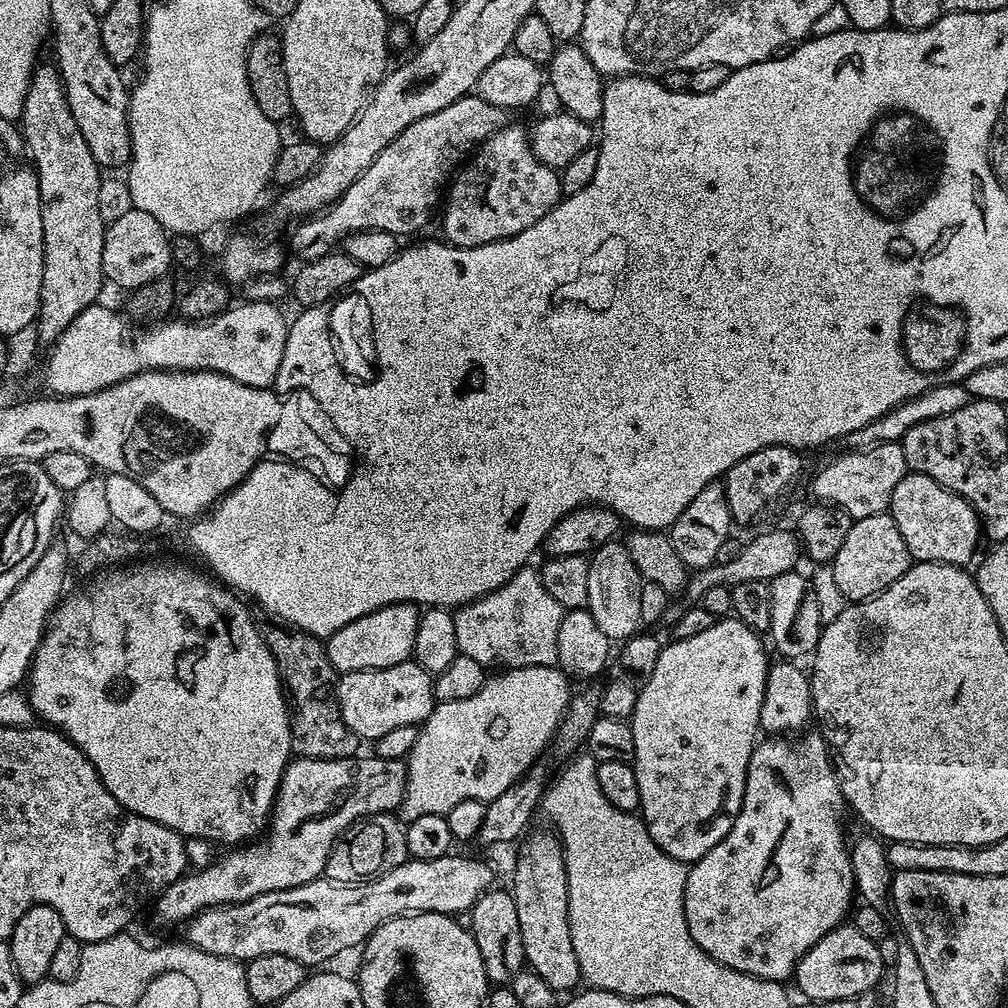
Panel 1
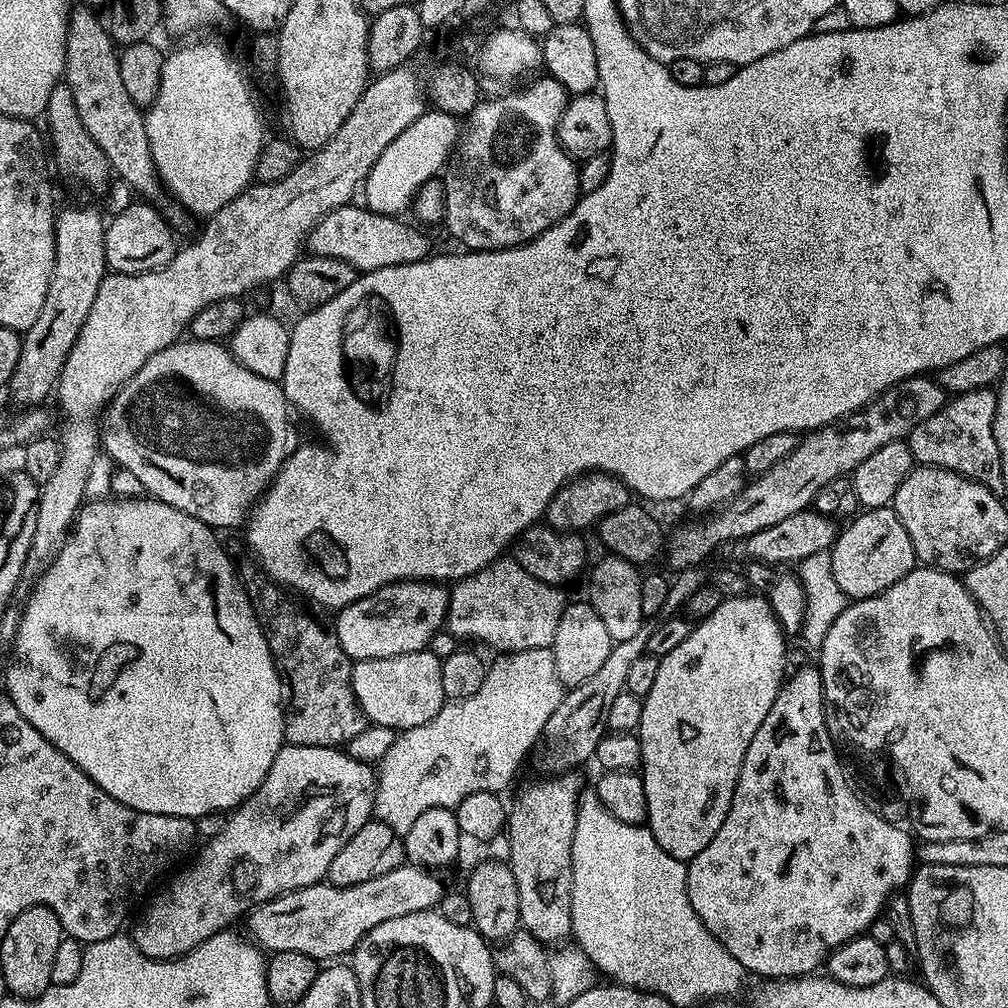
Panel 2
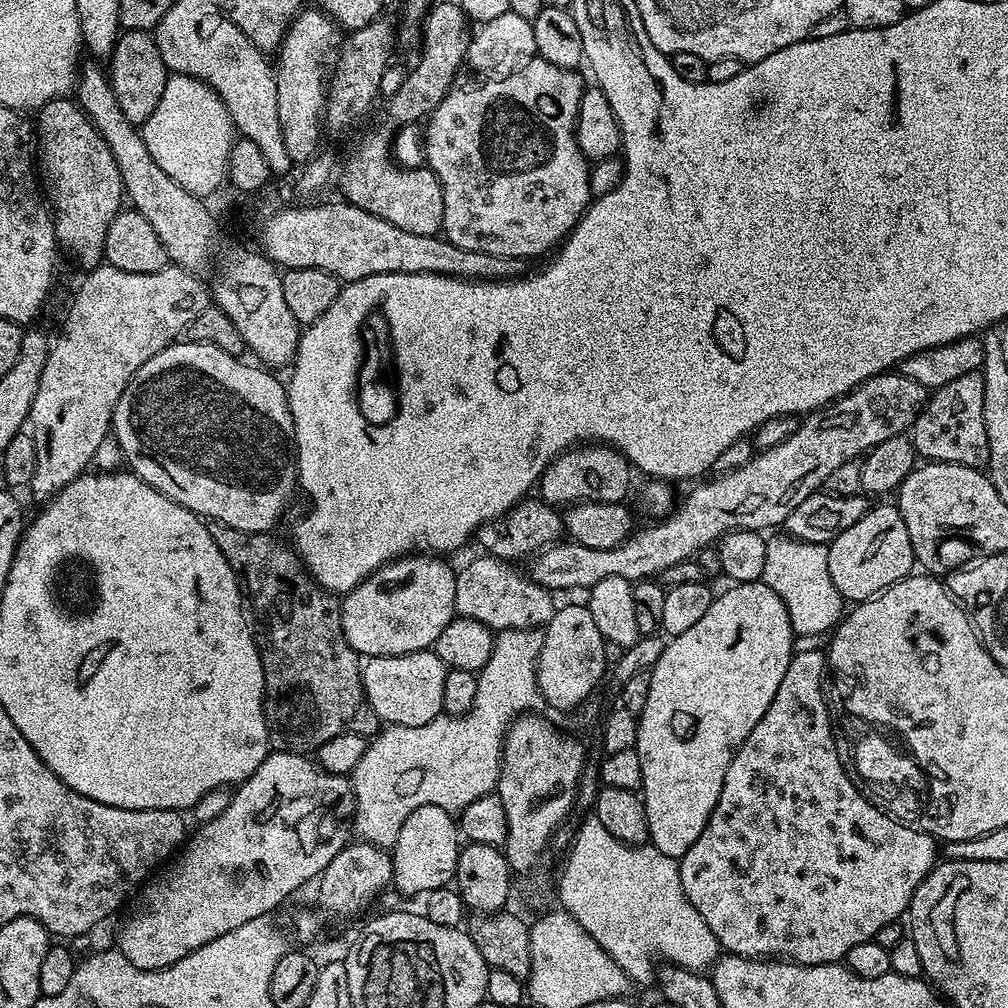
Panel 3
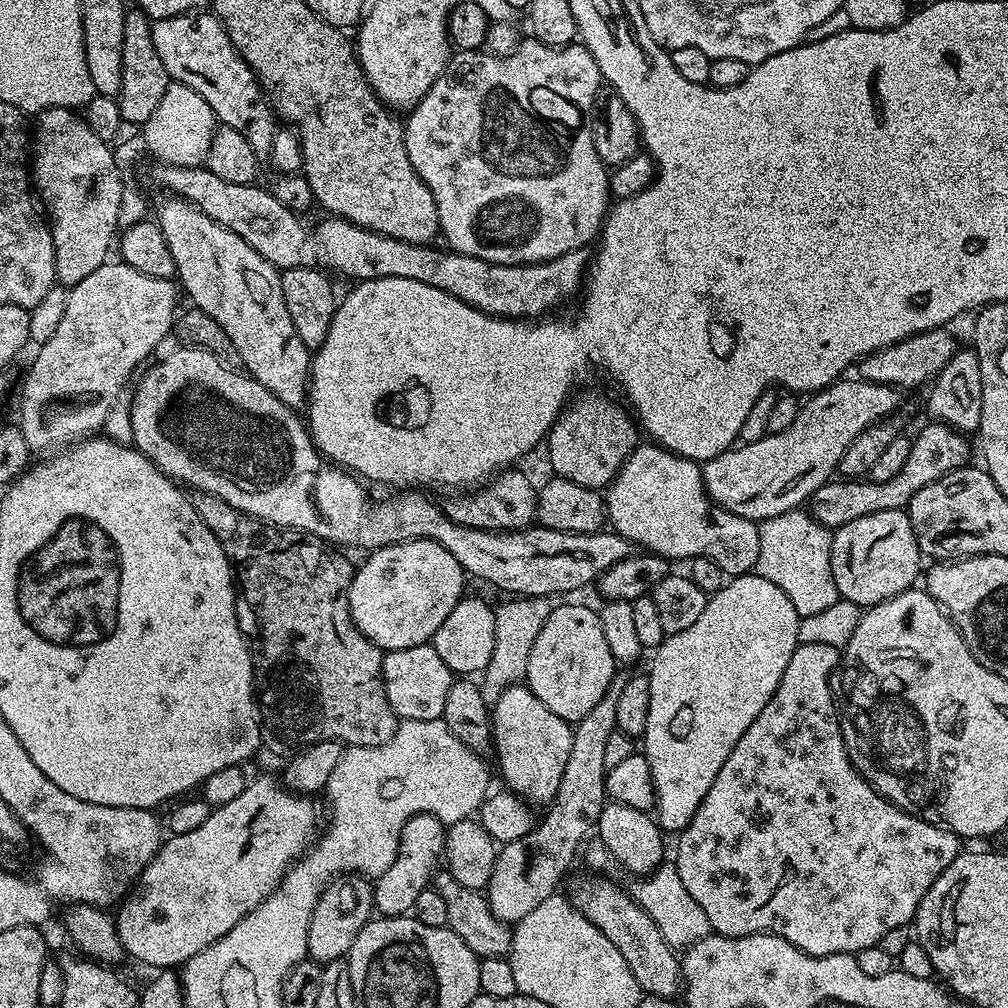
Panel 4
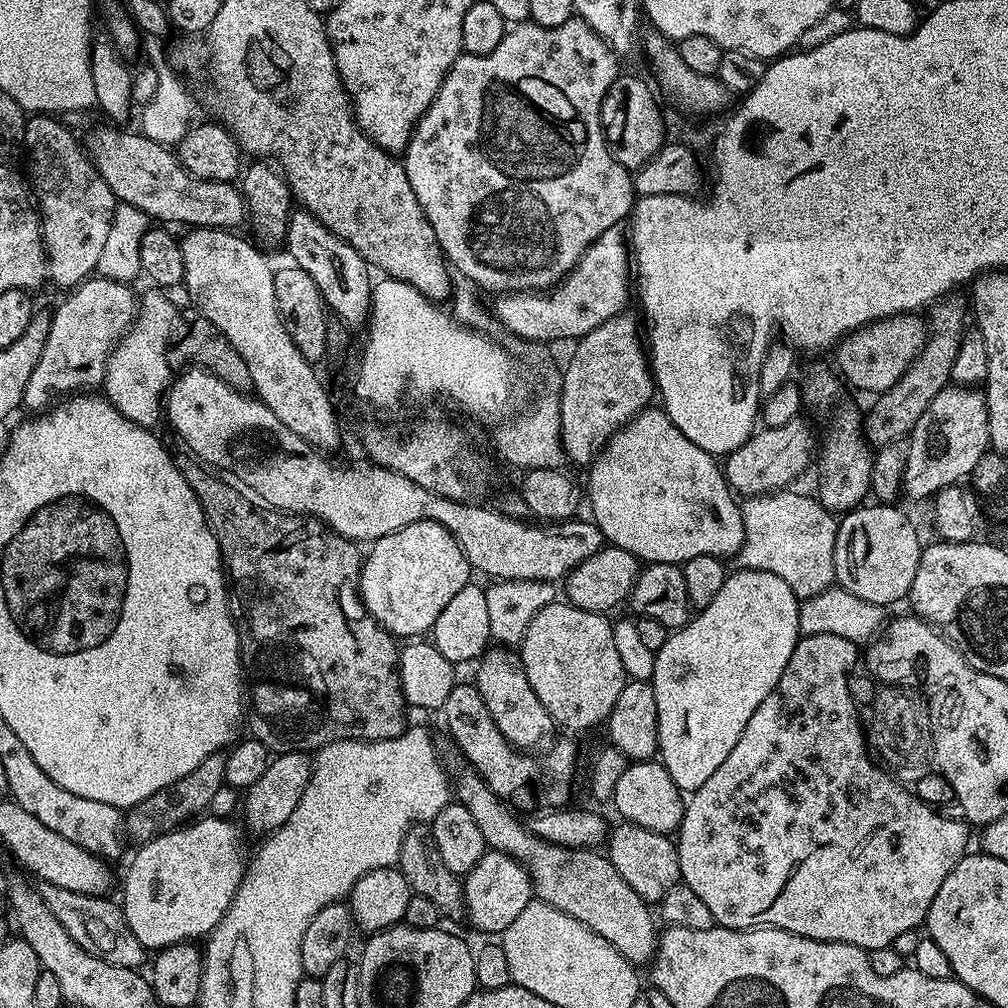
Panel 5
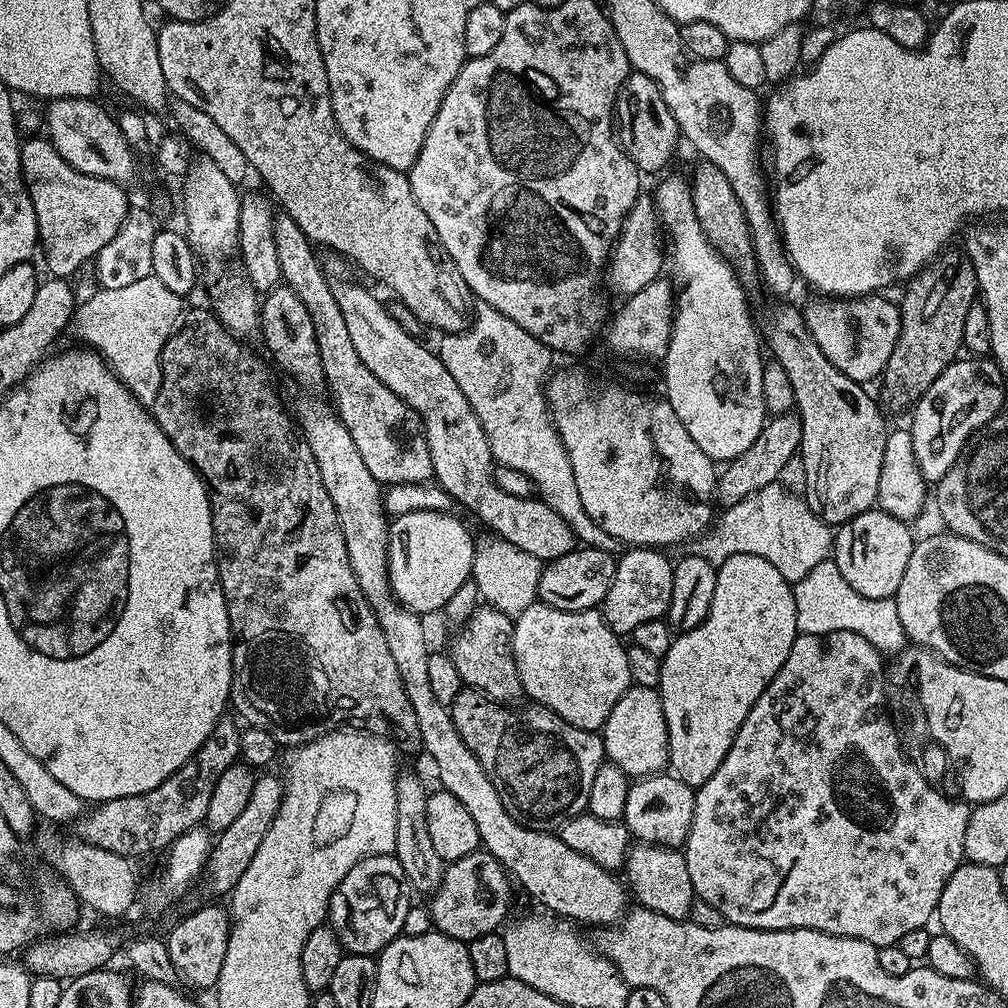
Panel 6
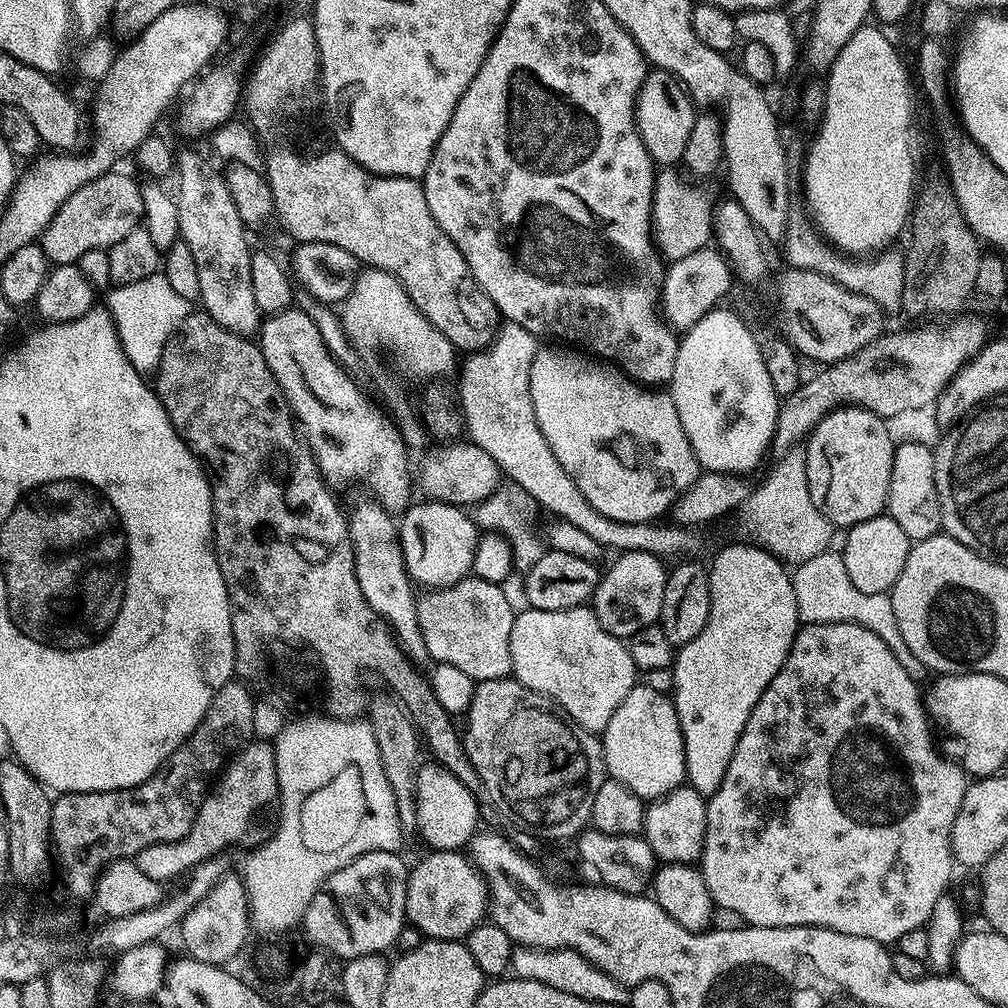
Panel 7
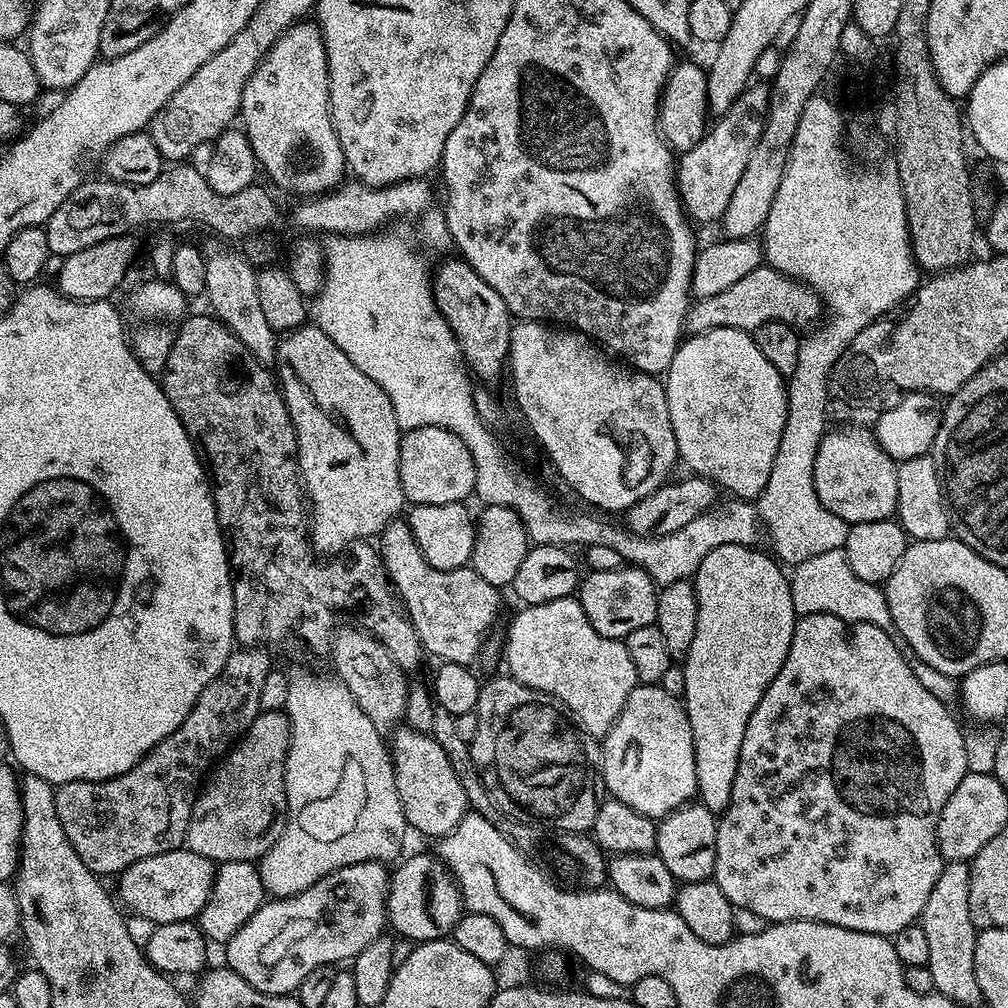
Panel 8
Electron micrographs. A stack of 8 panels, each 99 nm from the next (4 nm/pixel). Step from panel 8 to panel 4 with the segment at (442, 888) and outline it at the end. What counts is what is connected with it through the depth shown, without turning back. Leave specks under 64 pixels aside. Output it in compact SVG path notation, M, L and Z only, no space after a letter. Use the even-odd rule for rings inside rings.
M618 670L614 674L606 694L602 694L598 706L594 706L594 710L590 710L590 714L586 714L586 718L582 718L573 727L570 758L566 758L566 770L562 770L562 782L558 782L558 794L552 799L552 803L547 805L545 812L548 813L544 816L544 824L538 825L537 828L535 825L527 836L524 836L521 840L503 845L496 853L494 870L490 874L486 895L490 910L499 920L503 920L509 926L515 925L517 920L526 918L526 914L530 914L530 910L534 910L534 906L546 902L546 898L557 895L559 888L556 887L559 886L560 879L567 874L568 867L571 866L572 859L576 856L576 851L578 851L578 856L582 845L589 839L589 837L587 838L588 832L590 836L594 828L594 822L602 814L606 803L604 778L608 771L606 766L606 741L610 739L612 732L617 731L618 697L626 687L628 677L629 673L627 671Z

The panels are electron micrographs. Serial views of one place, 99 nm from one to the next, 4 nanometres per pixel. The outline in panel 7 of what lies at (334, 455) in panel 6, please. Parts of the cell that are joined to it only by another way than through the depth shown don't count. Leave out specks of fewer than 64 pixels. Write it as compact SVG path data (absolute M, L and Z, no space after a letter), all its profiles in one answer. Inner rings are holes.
M376 498L360 500L353 506L352 512L347 513L348 533L352 539L352 549L354 550L354 570L358 574L358 586L362 590L362 598L373 610L377 617L388 625L393 636L396 637L397 644L400 645L401 652L413 665L421 666L429 663L426 641L422 638L422 630L418 626L418 610L416 609L417 593L412 593L414 589L413 581L410 579L406 566L404 565L404 555L400 545L400 530L393 513L386 511Z

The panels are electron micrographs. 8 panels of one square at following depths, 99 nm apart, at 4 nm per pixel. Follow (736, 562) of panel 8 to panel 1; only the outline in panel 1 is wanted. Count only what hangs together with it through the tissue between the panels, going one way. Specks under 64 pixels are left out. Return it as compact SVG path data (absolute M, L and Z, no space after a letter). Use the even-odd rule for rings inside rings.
M737 618L717 619L710 630L702 630L702 634L694 634L694 638L682 638L665 643L658 654L658 662L654 665L654 674L650 674L639 685L636 693L636 705L630 717L632 733L634 734L634 750L631 759L634 761L636 777L638 778L638 794L640 795L639 815L648 827L650 838L668 856L676 860L694 862L702 858L718 842L730 834L730 826L734 826L734 818L742 806L742 798L746 790L746 774L748 763L752 757L752 749L758 743L756 732L761 731L760 711L762 710L762 698L764 697L765 680L768 677L770 659L764 653L764 644L760 641L761 633L752 629Z

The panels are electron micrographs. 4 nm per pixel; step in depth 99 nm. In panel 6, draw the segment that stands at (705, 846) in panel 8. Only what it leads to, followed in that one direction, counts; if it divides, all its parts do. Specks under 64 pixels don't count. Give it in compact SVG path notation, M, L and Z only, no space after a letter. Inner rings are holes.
M657 774L637 779L626 794L623 823L637 841L660 844L663 848L683 849L694 822L694 789L675 774Z

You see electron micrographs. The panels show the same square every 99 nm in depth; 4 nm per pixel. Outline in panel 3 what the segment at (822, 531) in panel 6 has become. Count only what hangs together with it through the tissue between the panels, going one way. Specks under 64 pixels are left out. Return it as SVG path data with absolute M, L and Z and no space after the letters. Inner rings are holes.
M779 535L766 542L766 564L761 581L782 598L795 635L819 636L829 633L843 617L844 599L830 576L827 545L802 543Z

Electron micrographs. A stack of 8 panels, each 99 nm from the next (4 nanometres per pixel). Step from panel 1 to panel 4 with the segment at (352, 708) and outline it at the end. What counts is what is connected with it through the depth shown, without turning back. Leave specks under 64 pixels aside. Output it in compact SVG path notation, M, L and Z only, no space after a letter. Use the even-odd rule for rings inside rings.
M431 643L393 652L385 651L383 657L380 675L384 681L388 705L396 711L397 717L400 720L441 719L446 706L446 694L450 694L454 673L442 662Z

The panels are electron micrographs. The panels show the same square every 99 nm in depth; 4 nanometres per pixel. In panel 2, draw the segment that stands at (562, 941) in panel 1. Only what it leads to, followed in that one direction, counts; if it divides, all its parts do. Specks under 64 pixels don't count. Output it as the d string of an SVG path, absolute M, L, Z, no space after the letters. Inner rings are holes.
M560 774L556 780L540 780L529 788L524 788L510 804L506 837L508 836L508 856L506 863L512 870L518 902L520 903L520 924L523 931L545 946L551 946L555 940L567 937L572 931L570 914L570 889L572 886L572 839L576 825L576 809L580 803L582 787L576 774Z

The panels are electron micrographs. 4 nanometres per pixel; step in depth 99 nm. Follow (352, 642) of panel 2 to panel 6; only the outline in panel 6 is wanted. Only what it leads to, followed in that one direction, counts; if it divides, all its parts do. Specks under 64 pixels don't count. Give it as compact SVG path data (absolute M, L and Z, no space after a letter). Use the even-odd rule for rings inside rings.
M418 510L397 516L388 534L388 577L392 595L411 612L444 610L458 588L470 580L478 544L452 512Z

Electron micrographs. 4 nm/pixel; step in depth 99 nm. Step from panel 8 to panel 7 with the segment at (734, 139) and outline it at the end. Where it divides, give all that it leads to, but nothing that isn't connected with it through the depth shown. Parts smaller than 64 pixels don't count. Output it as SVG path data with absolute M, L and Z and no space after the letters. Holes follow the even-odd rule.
M672 166L661 167L652 187L652 235L659 255L668 262L709 247L714 236L714 199L699 183L687 184L676 171Z

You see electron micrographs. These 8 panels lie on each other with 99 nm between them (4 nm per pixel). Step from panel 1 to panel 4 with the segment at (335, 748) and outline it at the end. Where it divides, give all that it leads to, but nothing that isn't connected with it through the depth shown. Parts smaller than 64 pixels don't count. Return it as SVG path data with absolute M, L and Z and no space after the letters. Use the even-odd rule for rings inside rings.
M193 491L190 499L192 505L196 507L196 513L202 518L202 522L206 522L206 526L210 526L214 538L218 538L229 564L234 569L234 580L238 585L236 594L238 626L242 630L252 654L252 675L254 677L254 688L258 693L259 711L263 715L265 712L269 716L268 724L266 720L266 727L262 732L262 740L266 748L268 744L268 748L272 752L288 752L287 754L292 754L301 748L308 747L309 744L317 744L323 740L334 740L341 745L354 748L373 748L390 742L390 738L394 738L396 733L398 717L396 711L388 705L384 681L380 675L380 667L384 657L381 649L377 648L356 629L356 623L352 621L352 615L348 609L348 587L352 584L354 564L351 564L346 557L339 556L336 553L339 551L333 550L318 536L309 536L283 528L275 528L273 524L265 524L264 521L256 520L253 516L246 515L245 512L234 510L234 506L222 502L209 492Z

